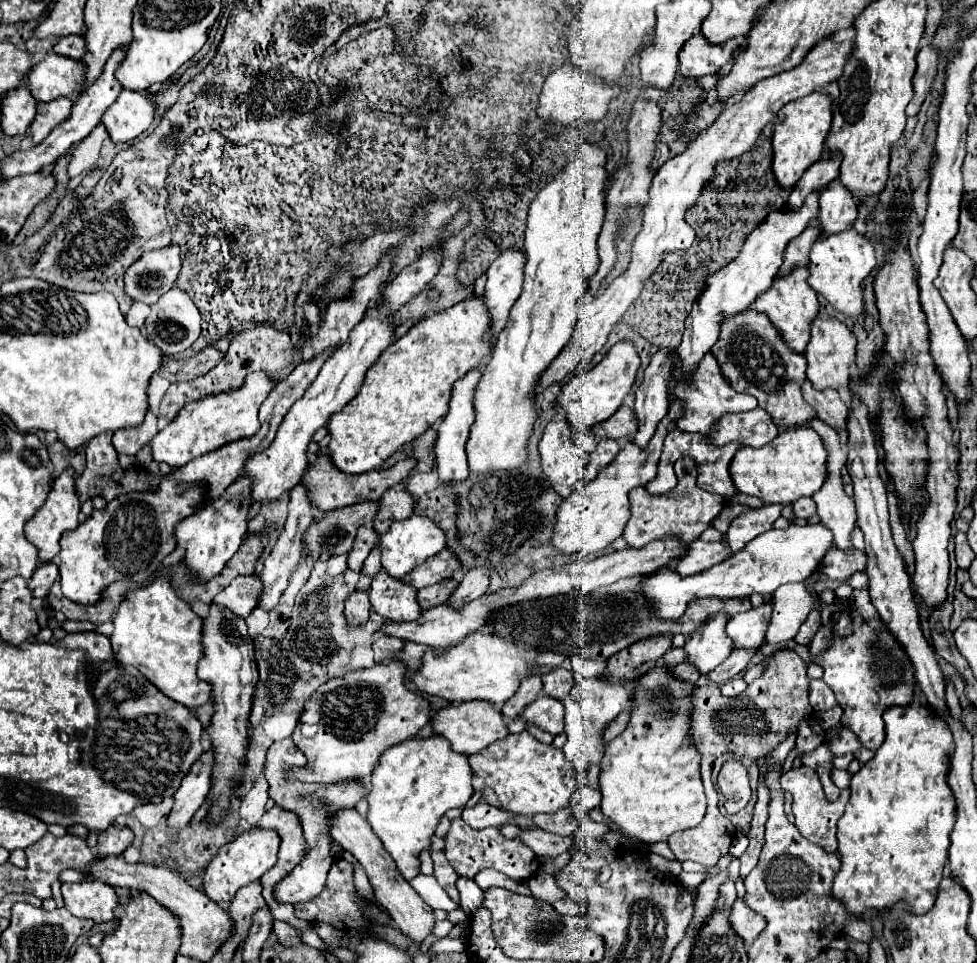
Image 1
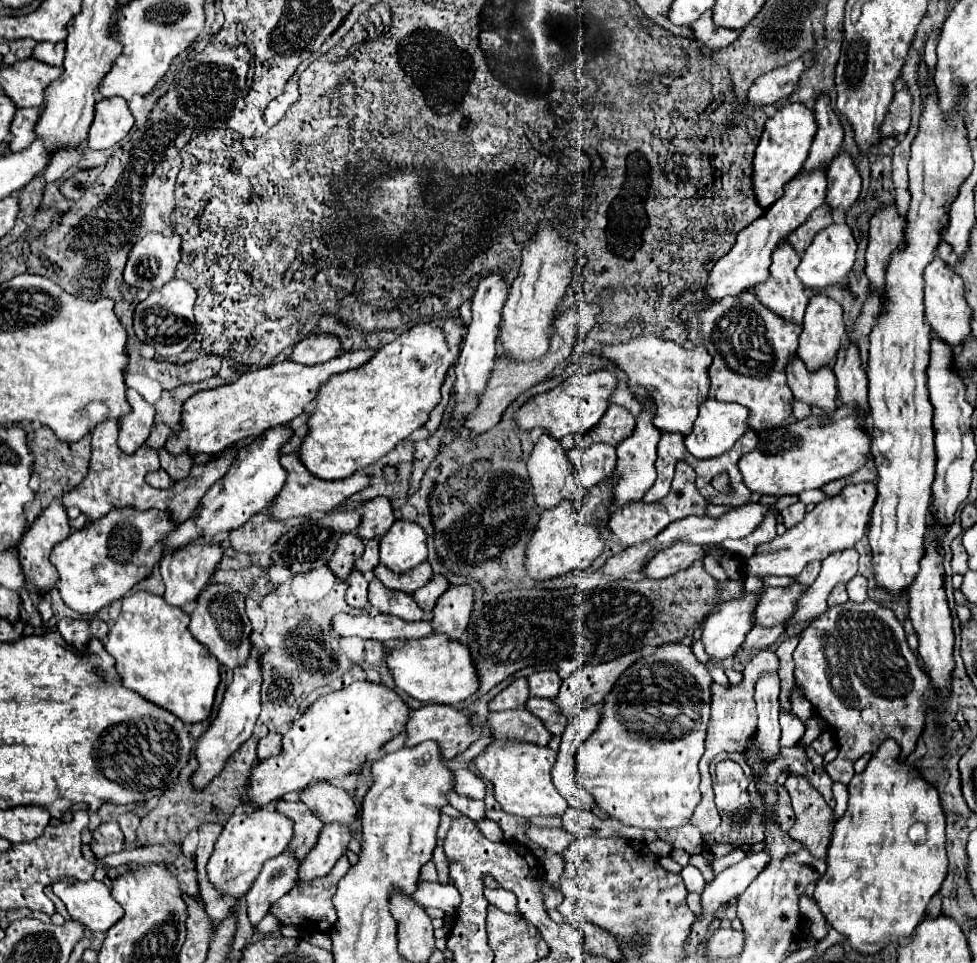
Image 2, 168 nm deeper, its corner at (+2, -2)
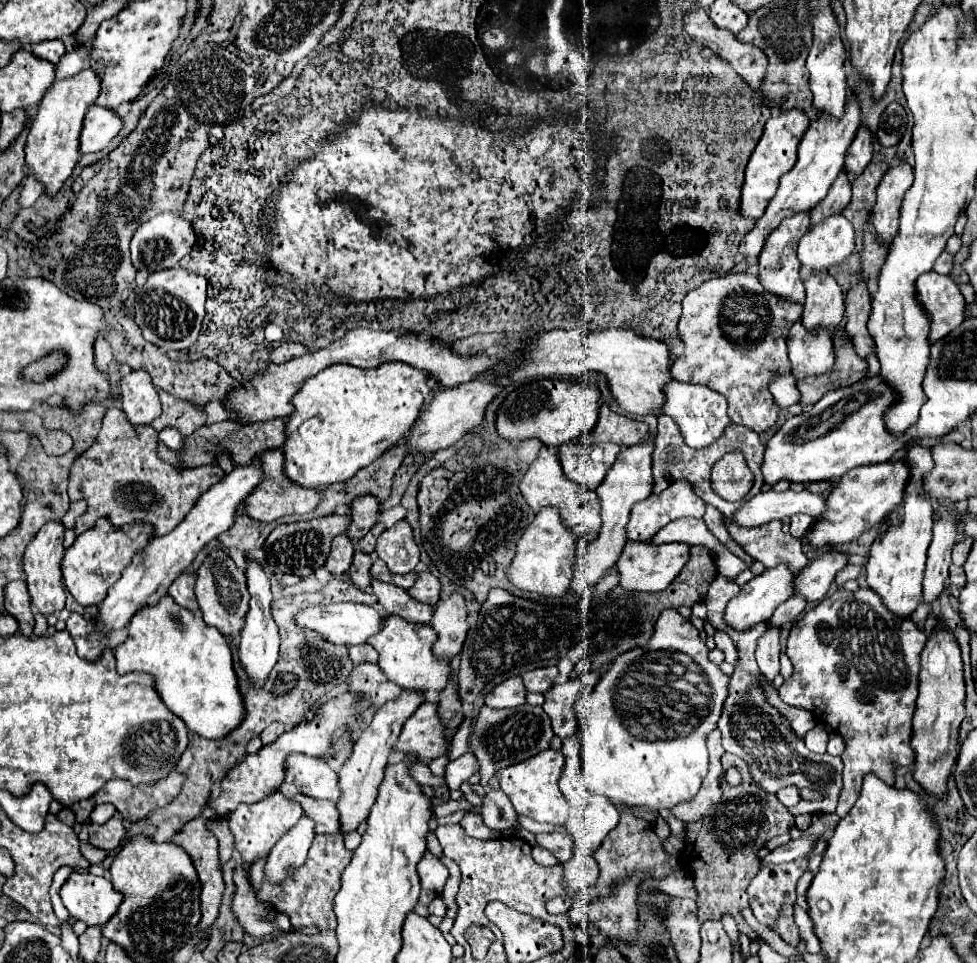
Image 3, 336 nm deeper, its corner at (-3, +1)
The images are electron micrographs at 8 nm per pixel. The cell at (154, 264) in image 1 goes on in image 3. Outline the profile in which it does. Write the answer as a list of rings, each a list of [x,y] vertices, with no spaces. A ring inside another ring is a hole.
[[[172,212],[156,214],[152,220],[144,222],[132,236],[132,242],[130,242],[132,264],[136,270],[148,270],[148,272],[172,268],[186,254],[190,254],[190,250],[194,248],[194,242],[196,242],[196,234],[188,220],[184,220],[182,216],[176,216]]]

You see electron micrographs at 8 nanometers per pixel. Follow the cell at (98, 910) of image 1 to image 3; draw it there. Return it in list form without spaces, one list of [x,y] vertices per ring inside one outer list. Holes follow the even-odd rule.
[[[72,872],[60,888],[60,898],[74,920],[102,926],[122,904],[122,894],[104,876]]]

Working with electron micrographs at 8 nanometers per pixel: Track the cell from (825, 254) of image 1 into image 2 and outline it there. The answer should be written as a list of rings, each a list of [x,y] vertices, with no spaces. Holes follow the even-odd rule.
[[[833,223],[833,225],[825,227],[813,239],[813,243],[807,247],[807,251],[801,255],[801,263],[797,267],[797,277],[811,291],[833,287],[833,285],[841,283],[849,275],[849,271],[851,271],[851,267],[855,263],[855,251],[857,251],[857,243],[853,239],[853,233],[851,233],[849,225]]]

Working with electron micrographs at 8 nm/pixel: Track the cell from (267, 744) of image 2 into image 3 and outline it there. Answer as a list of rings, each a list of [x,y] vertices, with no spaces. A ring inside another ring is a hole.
[[[272,722],[268,728],[264,728],[264,730],[262,730],[260,738],[262,738],[262,742],[264,742],[264,744],[270,744],[270,742],[272,742],[272,740],[276,740],[284,730],[286,730],[286,728],[284,728],[284,724],[280,724],[280,722]]]

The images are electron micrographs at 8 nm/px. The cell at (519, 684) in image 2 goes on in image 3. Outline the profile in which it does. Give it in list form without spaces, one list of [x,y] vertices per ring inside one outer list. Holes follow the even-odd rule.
[[[510,676],[484,696],[484,704],[490,708],[516,708],[522,706],[524,702],[526,702],[526,692],[524,684],[520,684],[520,676]]]

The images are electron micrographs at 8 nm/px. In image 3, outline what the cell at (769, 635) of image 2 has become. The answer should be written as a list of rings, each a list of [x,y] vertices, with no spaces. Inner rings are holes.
[[[794,594],[792,598],[788,598],[780,608],[776,608],[774,616],[768,620],[770,624],[786,624],[786,622],[794,622],[806,608],[806,598],[800,594]]]

